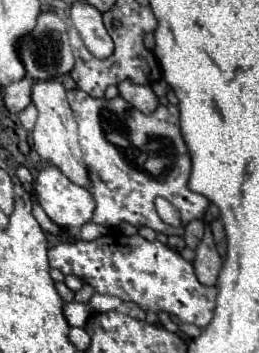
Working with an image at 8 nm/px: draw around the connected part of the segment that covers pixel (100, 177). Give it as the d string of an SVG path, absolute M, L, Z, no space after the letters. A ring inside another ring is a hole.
M79 88L71 90L67 98L79 126L79 144L89 170L89 192L97 202L93 212L95 224L117 226L121 222L129 222L137 228L149 226L167 236L183 236L185 224L203 218L209 200L197 192L191 192L187 186L191 158L181 138L177 106L167 104L159 106L153 114L143 114L121 96L113 100L93 98ZM157 196L163 196L179 210L183 222L181 228L173 228L157 216L153 204Z

